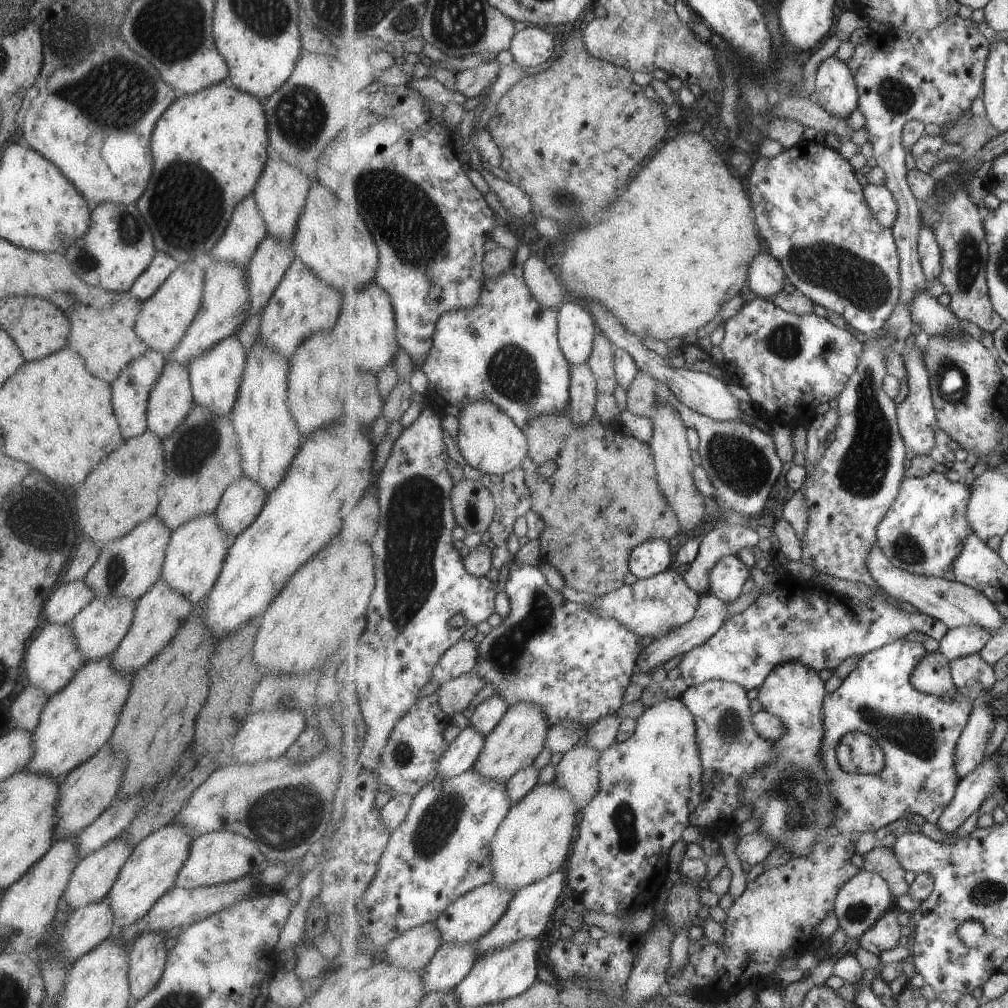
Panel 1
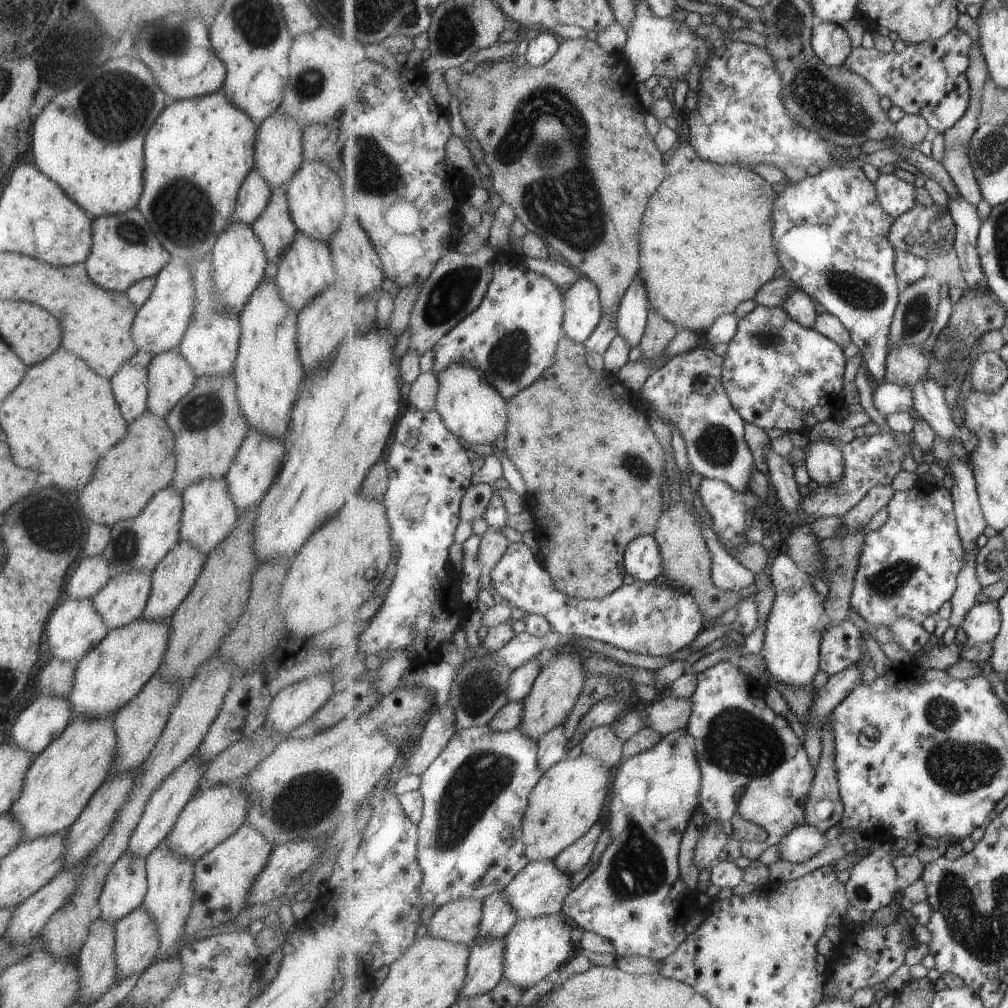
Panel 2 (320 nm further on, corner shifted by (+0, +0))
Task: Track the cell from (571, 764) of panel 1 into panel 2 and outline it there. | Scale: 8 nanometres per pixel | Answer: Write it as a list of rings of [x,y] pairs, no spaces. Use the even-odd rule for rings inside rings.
[[[611,725],[590,730],[582,742],[582,754],[599,757],[606,765],[615,764],[624,756],[624,741]]]

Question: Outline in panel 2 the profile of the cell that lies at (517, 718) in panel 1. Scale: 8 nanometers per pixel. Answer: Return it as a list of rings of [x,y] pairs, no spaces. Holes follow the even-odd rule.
[[[563,651],[551,659],[540,672],[531,692],[524,700],[524,719],[519,728],[532,739],[538,740],[556,726],[563,725],[584,692],[588,674],[578,655],[581,651]]]

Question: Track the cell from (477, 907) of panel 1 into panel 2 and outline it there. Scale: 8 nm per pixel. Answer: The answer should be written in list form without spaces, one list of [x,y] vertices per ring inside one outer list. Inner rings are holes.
[[[554,860],[531,861],[526,869],[509,884],[505,892],[510,896],[513,908],[521,919],[552,915],[563,912],[567,895],[572,891],[572,878],[573,876],[559,868]]]

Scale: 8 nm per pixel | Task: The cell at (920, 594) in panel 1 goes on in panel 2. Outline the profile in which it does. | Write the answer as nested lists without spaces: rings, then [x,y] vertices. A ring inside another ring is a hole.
[[[824,437],[806,444],[805,465],[809,476],[819,485],[831,486],[841,482],[846,465],[842,449]]]

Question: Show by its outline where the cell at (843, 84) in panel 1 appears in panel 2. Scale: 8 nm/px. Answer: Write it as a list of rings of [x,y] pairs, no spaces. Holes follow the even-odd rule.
[[[817,21],[812,34],[812,45],[819,58],[832,67],[843,67],[854,49],[849,32],[843,25]]]

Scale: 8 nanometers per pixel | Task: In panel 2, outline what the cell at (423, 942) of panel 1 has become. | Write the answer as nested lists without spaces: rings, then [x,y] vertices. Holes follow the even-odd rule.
[[[459,899],[440,907],[427,924],[427,935],[455,944],[472,946],[480,934],[484,903]]]

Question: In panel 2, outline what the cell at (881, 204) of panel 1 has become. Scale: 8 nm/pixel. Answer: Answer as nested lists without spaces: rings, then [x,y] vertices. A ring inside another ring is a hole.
[[[894,173],[879,174],[876,187],[880,203],[895,219],[917,206],[916,187]]]

